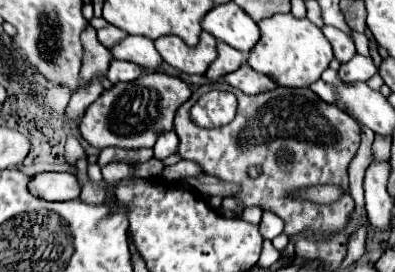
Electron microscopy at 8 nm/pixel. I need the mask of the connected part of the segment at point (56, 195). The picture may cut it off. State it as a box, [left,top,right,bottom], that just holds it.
[29,172,81,200]

